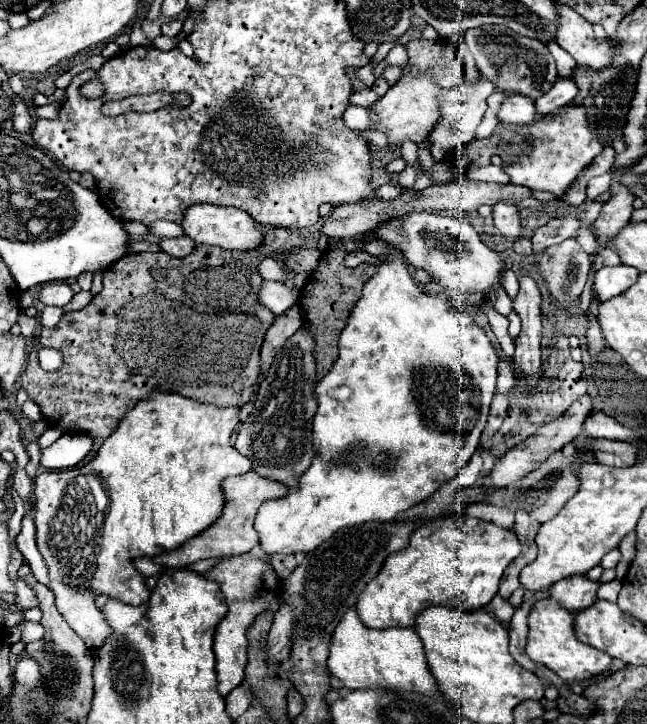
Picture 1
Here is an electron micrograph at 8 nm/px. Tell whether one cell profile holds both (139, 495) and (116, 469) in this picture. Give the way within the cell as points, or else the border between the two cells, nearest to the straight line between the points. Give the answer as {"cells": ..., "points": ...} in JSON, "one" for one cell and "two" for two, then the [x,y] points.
{"cells":"one","points":[[123,480]]}

